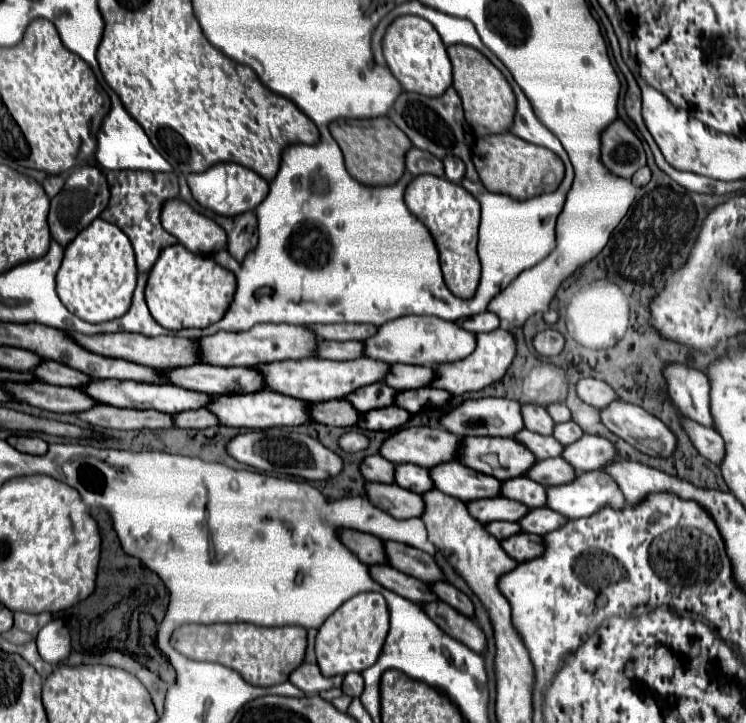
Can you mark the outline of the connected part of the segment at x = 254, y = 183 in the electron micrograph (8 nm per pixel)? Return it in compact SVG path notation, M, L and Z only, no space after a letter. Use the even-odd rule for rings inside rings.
M219 162L215 166L207 168L205 172L189 174L187 184L191 188L193 198L203 208L209 208L221 216L237 216L237 214L255 210L255 206L261 204L269 192L269 182L265 178L261 178L257 172L253 172L241 164L235 164L235 162Z

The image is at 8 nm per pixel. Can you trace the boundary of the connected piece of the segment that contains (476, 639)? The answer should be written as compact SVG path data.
M435 600L429 604L421 604L423 612L449 636L457 638L459 642L467 644L473 652L483 652L485 650L485 634L481 628L473 622L473 618L467 618L465 614L457 612L449 604Z

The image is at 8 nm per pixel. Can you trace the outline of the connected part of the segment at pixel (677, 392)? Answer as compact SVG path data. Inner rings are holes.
M667 362L663 368L663 378L669 386L669 396L675 406L705 426L713 426L709 414L709 382L707 376L689 364Z

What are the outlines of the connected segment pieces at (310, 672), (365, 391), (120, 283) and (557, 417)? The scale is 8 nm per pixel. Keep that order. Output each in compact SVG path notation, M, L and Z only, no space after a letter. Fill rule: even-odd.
M301 664L289 676L289 682L295 684L305 694L317 694L321 690L333 688L333 678L327 678L319 672L317 664Z
M377 382L377 384L357 388L355 392L347 394L345 400L351 402L357 412L367 412L369 408L383 408L383 406L393 404L393 392L397 390L389 388L383 382Z
M95 218L67 246L57 272L57 294L65 308L85 322L105 322L129 310L137 282L135 254L129 238L103 218Z
M549 404L547 412L555 422L569 422L571 420L571 412L565 404Z

